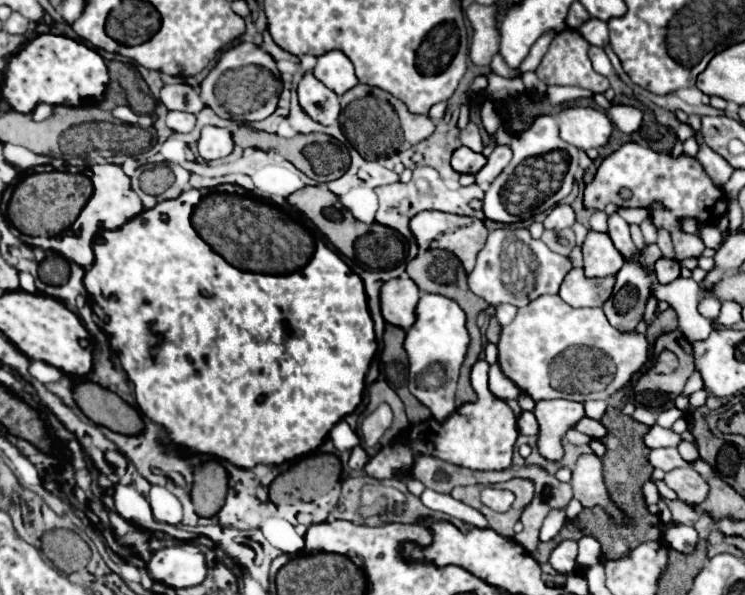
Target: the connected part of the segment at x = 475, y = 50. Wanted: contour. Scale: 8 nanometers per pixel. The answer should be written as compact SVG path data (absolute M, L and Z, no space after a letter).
M471 3L465 11L473 25L473 43L471 43L471 61L475 65L487 67L491 63L491 57L499 51L499 31L495 27L495 5L479 5Z

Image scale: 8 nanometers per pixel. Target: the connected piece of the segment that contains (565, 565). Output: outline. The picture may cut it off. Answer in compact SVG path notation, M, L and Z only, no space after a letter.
M567 539L567 541L561 541L551 557L549 557L549 563L555 567L555 571L559 573L571 573L577 569L575 565L575 557L577 557L577 541L573 539Z

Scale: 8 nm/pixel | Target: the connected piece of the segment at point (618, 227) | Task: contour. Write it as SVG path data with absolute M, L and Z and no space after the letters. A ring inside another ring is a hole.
M613 213L609 215L607 225L609 225L609 237L613 239L615 247L623 253L625 259L631 259L631 253L635 253L635 245L629 235L629 223L619 213Z

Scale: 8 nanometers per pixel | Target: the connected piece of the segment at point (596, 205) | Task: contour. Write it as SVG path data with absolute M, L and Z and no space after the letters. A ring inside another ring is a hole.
M625 143L613 155L603 159L595 179L585 187L585 207L591 207L591 209L605 209L607 203L615 203L617 207L649 207L653 201L661 201L665 207L689 207L689 217L695 217L703 225L717 223L717 219L727 211L727 205L729 205L725 193L711 183L703 167L693 157L681 155L675 159L671 155L657 153L637 143Z

